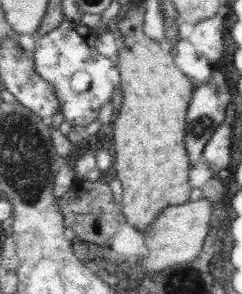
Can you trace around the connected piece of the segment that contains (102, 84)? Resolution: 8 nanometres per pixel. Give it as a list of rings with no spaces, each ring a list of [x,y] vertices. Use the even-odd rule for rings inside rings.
[[[64,21],[54,28],[52,32],[37,36],[35,48],[30,54],[32,68],[36,70],[48,82],[52,82],[54,92],[60,100],[61,112],[64,115],[68,127],[88,126],[98,118],[100,108],[112,100],[114,84],[110,81],[109,73],[112,70],[113,62],[106,58],[96,48],[98,33],[80,23]],[[84,72],[90,76],[90,88],[83,92],[76,92],[70,86],[70,80],[74,74]]]

